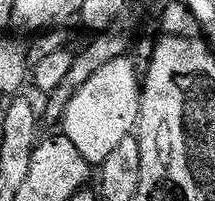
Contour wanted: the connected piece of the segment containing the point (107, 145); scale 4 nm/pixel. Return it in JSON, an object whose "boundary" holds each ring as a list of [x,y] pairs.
{"boundary":[[[130,55],[109,62],[109,66],[101,66],[73,94],[73,100],[65,110],[61,121],[62,135],[67,136],[82,158],[92,166],[98,166],[109,158],[109,154],[126,136],[136,131],[139,122],[139,97],[141,95],[141,72],[135,69]]]}

